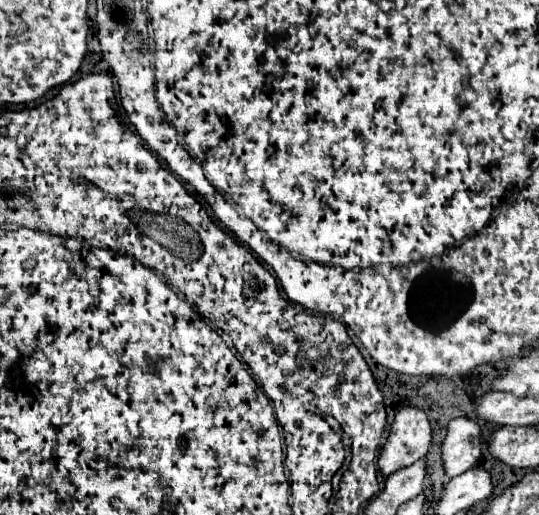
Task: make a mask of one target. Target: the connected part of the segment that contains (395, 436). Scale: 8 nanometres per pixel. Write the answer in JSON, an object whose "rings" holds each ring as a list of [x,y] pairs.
{"rings":[[[404,406],[396,412],[394,424],[390,428],[388,442],[384,444],[378,468],[384,476],[394,474],[400,468],[426,456],[432,444],[432,428],[426,412],[414,406]]]}

